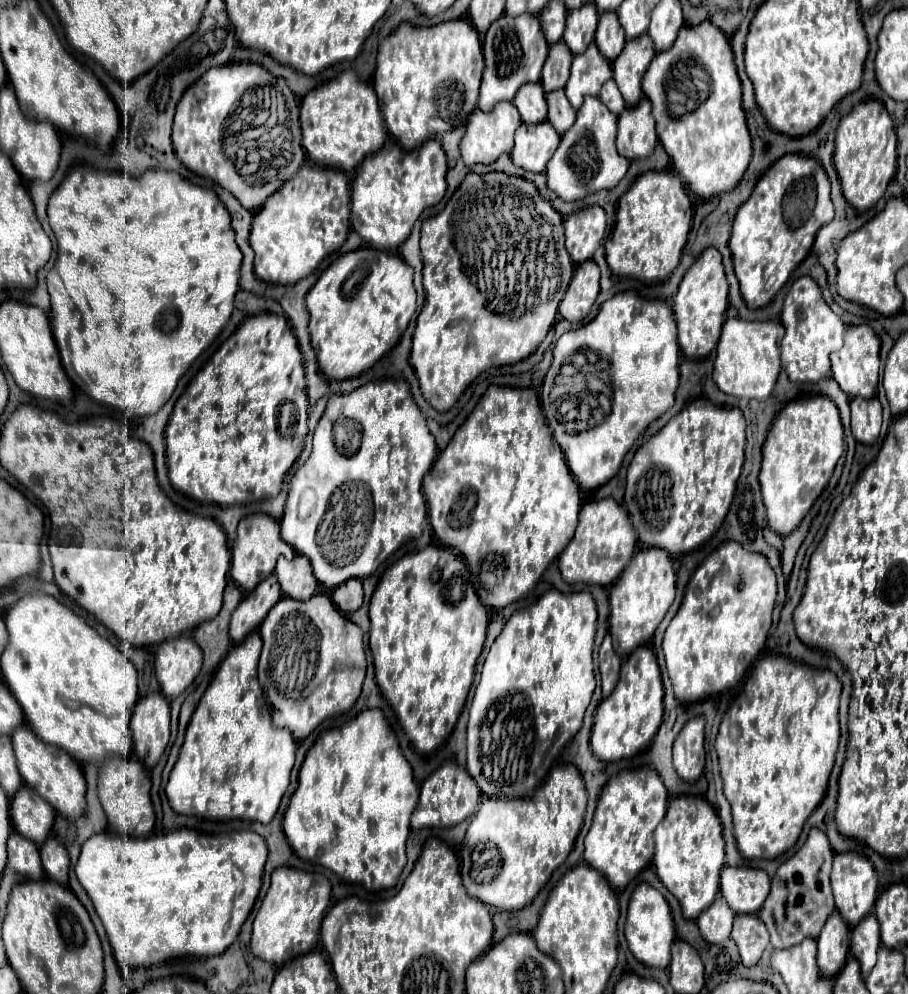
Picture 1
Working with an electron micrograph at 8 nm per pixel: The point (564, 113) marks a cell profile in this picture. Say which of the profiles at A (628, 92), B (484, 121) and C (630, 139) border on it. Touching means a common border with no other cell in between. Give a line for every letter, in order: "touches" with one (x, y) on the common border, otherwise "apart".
A: apart
B: apart
C: apart

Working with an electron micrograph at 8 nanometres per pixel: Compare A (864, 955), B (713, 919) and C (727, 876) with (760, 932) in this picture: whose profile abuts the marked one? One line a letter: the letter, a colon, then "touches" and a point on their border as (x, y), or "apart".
A: apart
B: touches (732, 926)
C: touches (747, 913)

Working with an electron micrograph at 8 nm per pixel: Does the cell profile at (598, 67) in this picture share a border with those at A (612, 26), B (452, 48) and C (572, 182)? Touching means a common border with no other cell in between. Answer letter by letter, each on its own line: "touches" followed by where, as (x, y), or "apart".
A: touches (600, 53)
B: apart
C: touches (584, 100)

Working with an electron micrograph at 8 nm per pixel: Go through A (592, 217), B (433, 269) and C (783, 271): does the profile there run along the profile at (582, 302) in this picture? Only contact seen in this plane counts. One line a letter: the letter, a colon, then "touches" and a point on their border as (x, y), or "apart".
A: touches (584, 262)
B: touches (566, 291)
C: apart

